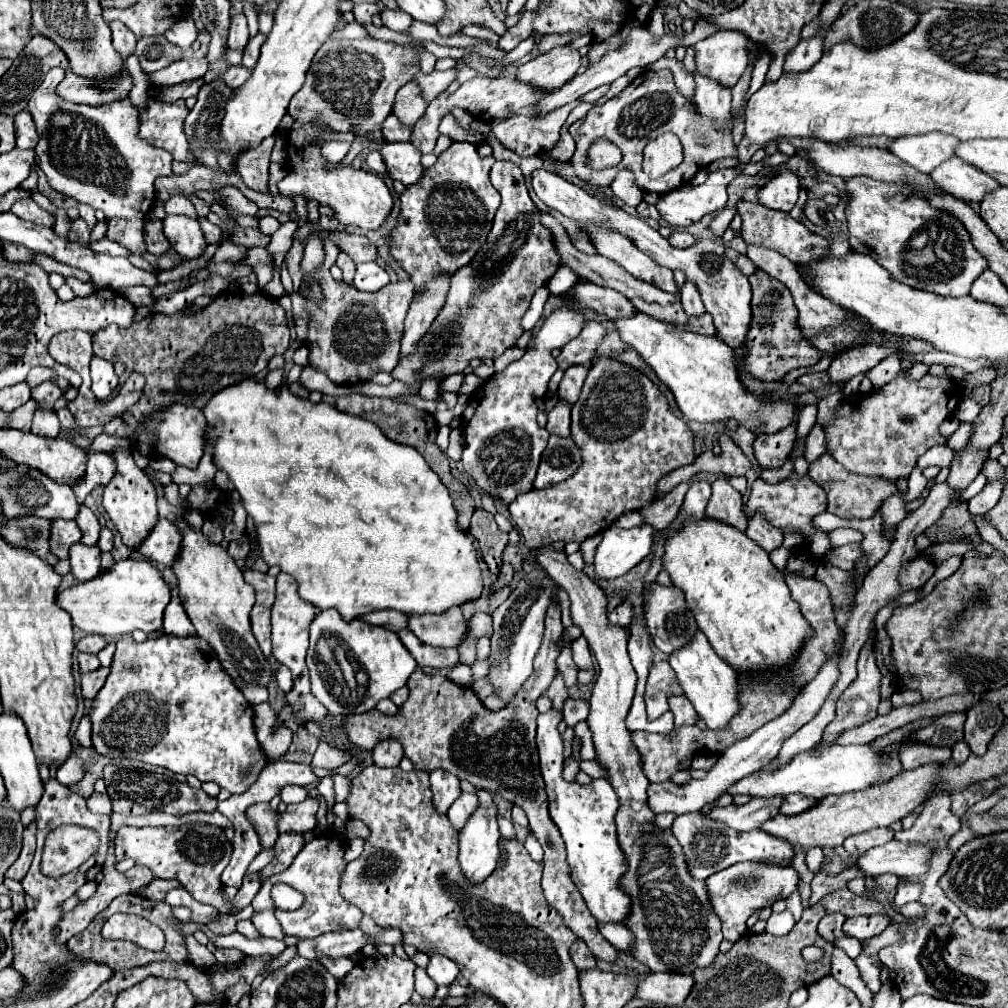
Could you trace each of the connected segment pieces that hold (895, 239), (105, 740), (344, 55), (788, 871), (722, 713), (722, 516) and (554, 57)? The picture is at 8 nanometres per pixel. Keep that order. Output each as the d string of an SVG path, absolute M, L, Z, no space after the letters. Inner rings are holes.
M854 177L846 179L846 195L846 221L852 251L868 251L890 271L892 279L914 289L962 297L970 293L976 277L988 269L986 257L974 249L966 227L952 213L934 209L926 199L914 195L910 187L882 183L870 177ZM922 235L928 237L924 245Z
M124 635L116 643L112 671L102 691L94 697L92 719L92 745L100 755L114 759L136 759L150 765L166 767L168 771L182 775L196 775L202 783L214 781L232 795L240 795L258 779L268 757L256 741L252 723L254 711L242 691L238 691L232 679L220 667L212 647L200 637L174 637L162 635L154 641L136 643L130 635ZM248 769L248 777L242 771Z
M362 39L362 41L326 41L314 55L310 71L306 73L306 81L302 89L294 95L290 101L288 113L298 123L312 123L312 119L318 125L326 125L336 131L352 131L356 135L368 137L374 143L382 143L384 137L380 133L380 125L384 119L392 113L394 107L394 95L396 91L414 79L414 75L420 69L418 53L410 47L402 47L396 43L386 41L374 41L374 39Z
M744 861L726 871L718 871L706 879L706 891L710 895L710 905L722 921L724 939L736 942L746 933L746 921L754 911L770 907L776 899L786 899L800 885L800 877L794 867L780 867L762 861Z
M696 633L696 637L686 647L682 647L680 651L674 651L668 659L670 659L668 661L670 667L678 675L684 695L694 705L696 713L706 721L708 729L724 729L726 723L730 723L730 719L740 711L736 671L714 653L704 633Z
M722 475L712 485L712 497L706 507L708 519L718 519L722 523L730 523L732 527L738 527L738 531L746 531L748 519L742 511L742 495L728 483L728 477Z
M566 45L554 47L550 53L540 55L516 69L516 79L520 83L530 83L530 87L538 87L538 91L552 91L562 87L568 79L572 79L582 63L582 57L576 49Z

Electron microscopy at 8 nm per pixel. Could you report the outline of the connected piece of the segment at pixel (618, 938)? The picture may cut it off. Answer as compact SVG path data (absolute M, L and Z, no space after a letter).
M610 923L610 925L598 925L600 927L600 933L604 935L604 939L608 941L608 943L612 943L618 951L624 951L624 953L628 953L628 949L632 949L634 947L634 935L632 935L632 931L626 927L626 925L620 925L620 923Z

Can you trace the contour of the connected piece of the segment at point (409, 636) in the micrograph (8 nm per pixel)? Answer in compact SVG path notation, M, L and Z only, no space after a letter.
M400 631L398 633L404 647L412 653L416 663L420 667L432 667L432 669L446 669L458 665L458 651L456 649L444 649L444 647L432 647L422 643L412 631Z

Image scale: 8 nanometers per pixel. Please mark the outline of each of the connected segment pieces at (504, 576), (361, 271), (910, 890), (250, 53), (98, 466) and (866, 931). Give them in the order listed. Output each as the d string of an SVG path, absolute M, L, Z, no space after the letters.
M504 563L502 565L502 571L500 571L500 577L498 577L498 583L494 585L494 591L502 589L504 585L510 585L512 583L512 577L514 577L514 567L510 563Z
M360 263L354 277L354 287L360 291L380 291L390 283L388 273L378 263Z
M919 883L898 885L894 898L894 909L900 911L902 903L908 903L911 900L917 900L917 895L920 895L922 885Z
M258 33L256 37L250 37L250 41L248 41L246 49L244 49L244 59L242 59L244 67L252 69L256 65L258 57L260 57L260 47L262 47L264 39L266 39L266 35L262 35L262 33Z
M90 449L88 463L86 463L86 475L80 479L80 483L72 487L78 503L82 503L96 485L106 485L114 477L114 471L116 467L114 467L112 453Z
M860 915L860 917L846 919L844 931L846 931L846 935L864 941L864 939L880 935L888 925L890 925L890 917L882 917L882 915L864 917L864 915Z

